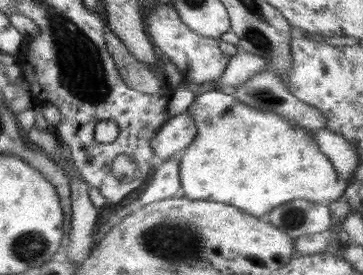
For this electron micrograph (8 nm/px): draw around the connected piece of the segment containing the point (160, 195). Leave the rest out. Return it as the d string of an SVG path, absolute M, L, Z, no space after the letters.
M178 156L157 162L156 172L152 176L150 186L146 189L148 196L142 200L138 198L140 206L175 196L175 192L181 187L180 165L178 164L180 164Z

